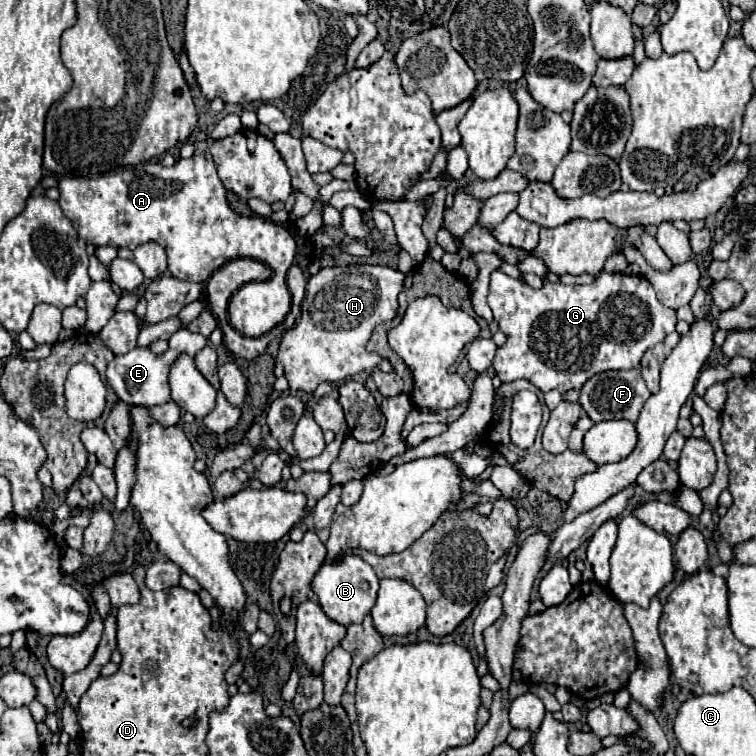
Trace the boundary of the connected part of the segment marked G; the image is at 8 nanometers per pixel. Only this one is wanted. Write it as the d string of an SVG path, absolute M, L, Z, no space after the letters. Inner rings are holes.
M493 270L487 302L493 310L493 318L497 320L499 330L507 336L505 344L499 346L499 350L495 352L493 370L503 382L525 378L541 392L559 390L563 394L571 388L579 390L593 374L605 370L635 368L639 366L641 356L649 348L659 344L669 332L673 332L677 324L675 310L661 306L649 280L635 274L601 272L601 276L587 286L547 282L543 284L543 288L535 290L529 284L503 274L501 270Z

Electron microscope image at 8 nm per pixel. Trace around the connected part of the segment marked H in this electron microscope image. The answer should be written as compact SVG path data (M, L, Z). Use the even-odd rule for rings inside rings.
M359 264L331 266L331 268L327 266L327 268L321 268L315 276L311 276L305 288L305 300L301 304L303 314L297 320L297 324L283 334L279 344L279 354L277 354L277 364L281 364L285 370L289 390L311 394L325 380L339 384L341 380L347 380L363 370L371 372L375 366L379 366L383 358L367 352L365 344L371 332L379 324L395 318L399 308L397 294L403 290L403 282L405 282L403 272L389 266L369 266L369 264L363 264L363 268Z

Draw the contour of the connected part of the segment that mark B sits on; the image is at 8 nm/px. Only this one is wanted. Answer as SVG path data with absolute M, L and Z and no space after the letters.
M351 554L351 556L345 556L337 564L325 562L315 574L311 586L313 586L313 592L319 596L319 604L323 612L337 624L349 626L349 624L361 624L361 620L371 612L377 598L379 578L375 576L373 568L363 558Z

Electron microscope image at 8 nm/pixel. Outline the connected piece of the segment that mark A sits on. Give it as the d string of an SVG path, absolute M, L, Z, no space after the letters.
M193 154L191 158L177 160L171 168L165 168L159 162L145 162L139 166L125 168L119 174L105 174L93 178L66 176L59 182L57 190L61 192L61 210L87 244L115 248L127 246L135 250L137 246L153 240L167 250L167 269L175 278L181 280L205 282L207 276L211 276L229 260L245 256L261 260L273 272L285 274L295 258L295 240L283 224L275 224L269 218L241 218L229 208L225 188L217 176L217 170L213 162L207 160L203 154Z

